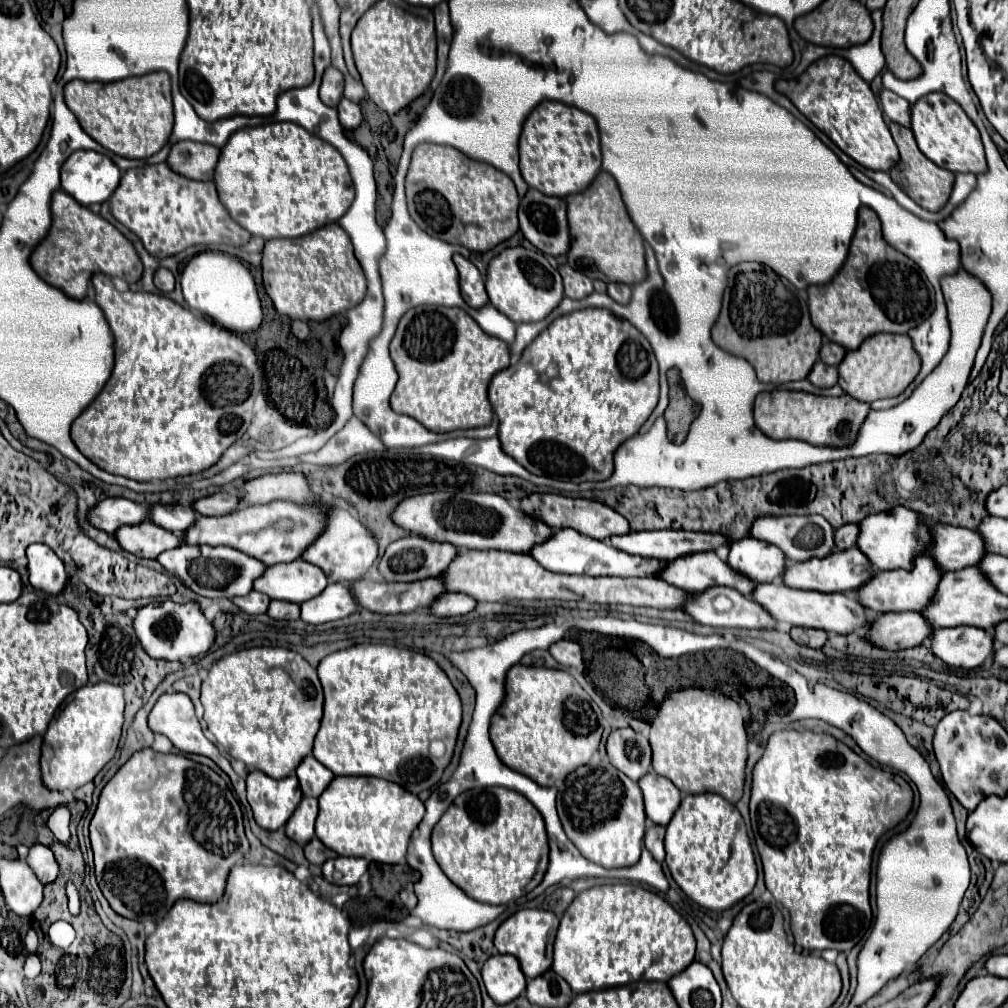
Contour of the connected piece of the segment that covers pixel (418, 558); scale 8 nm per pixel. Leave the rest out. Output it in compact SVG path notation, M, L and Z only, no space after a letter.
M409 535L387 547L385 555L379 559L377 569L385 575L387 581L417 581L419 577L437 577L457 555L459 547L451 543L439 543L421 535Z

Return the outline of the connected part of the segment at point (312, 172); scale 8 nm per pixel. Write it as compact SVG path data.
M269 123L261 127L245 127L233 133L221 149L219 165L215 169L215 185L229 215L251 235L259 235L263 239L301 237L313 233L323 225L339 221L355 199L353 179L343 155L297 123Z

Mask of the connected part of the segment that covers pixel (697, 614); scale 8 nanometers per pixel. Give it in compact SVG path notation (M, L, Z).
M707 589L707 593L697 593L695 601L687 605L685 609L691 617L695 617L697 623L711 625L711 627L745 627L745 629L779 629L777 621L767 613L757 601L751 597L743 597L741 593L735 593L735 589Z

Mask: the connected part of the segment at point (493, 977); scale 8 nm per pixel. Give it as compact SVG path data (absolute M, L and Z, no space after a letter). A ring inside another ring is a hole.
M497 953L489 957L481 969L481 975L489 997L499 1005L513 1001L525 991L525 975L513 955Z

